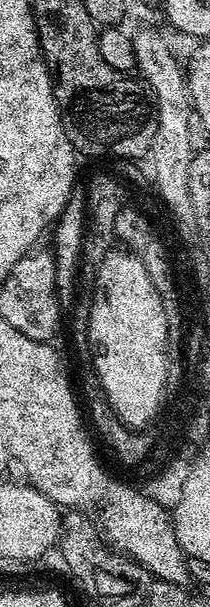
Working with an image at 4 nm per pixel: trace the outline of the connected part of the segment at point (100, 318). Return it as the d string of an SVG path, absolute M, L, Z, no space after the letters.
M118 248L109 250L107 261L101 264L97 284L99 299L93 304L90 342L97 343L99 365L93 369L93 374L99 377L98 385L119 422L127 428L143 428L147 414L155 411L155 402L159 402L159 390L163 386L163 310L159 310L159 298L155 298L155 289L147 282L143 266L135 262L135 256L131 258Z

